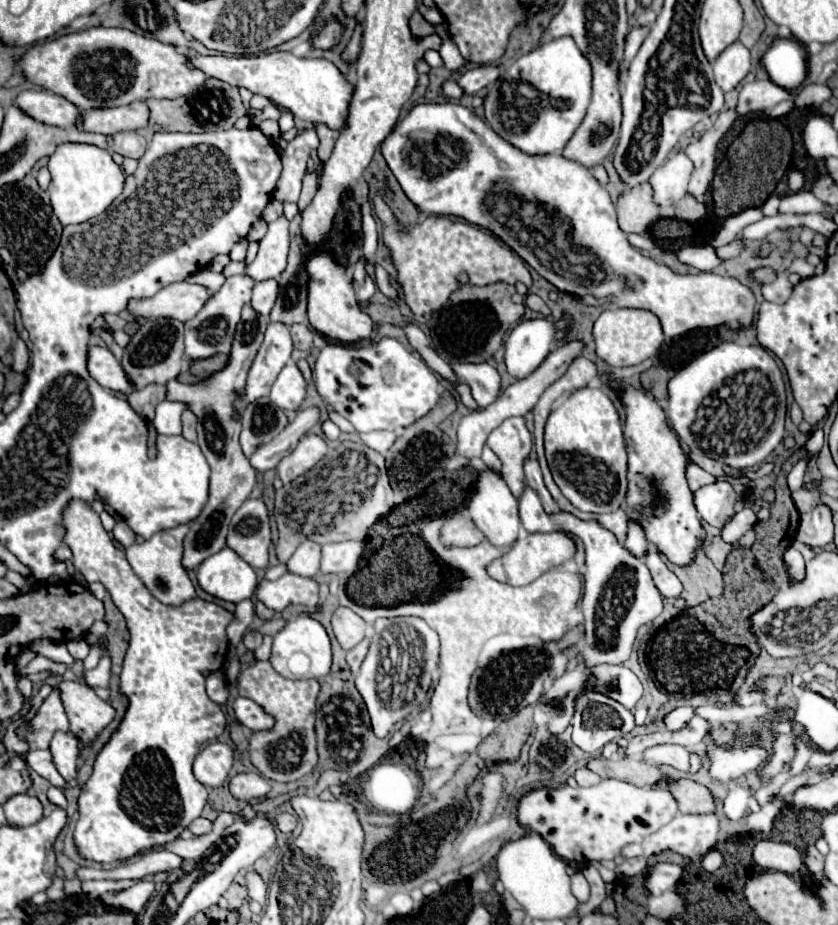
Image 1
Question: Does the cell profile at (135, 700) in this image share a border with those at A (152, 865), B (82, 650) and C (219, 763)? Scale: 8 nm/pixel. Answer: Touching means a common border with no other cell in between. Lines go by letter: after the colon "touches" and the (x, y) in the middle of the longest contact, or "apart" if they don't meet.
A: touches (137, 856)
B: apart
C: touches (193, 763)

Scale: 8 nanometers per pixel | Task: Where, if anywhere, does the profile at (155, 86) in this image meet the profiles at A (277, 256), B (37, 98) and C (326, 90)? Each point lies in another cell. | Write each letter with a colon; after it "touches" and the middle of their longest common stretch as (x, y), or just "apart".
A: apart
B: touches (58, 94)
C: touches (195, 65)

